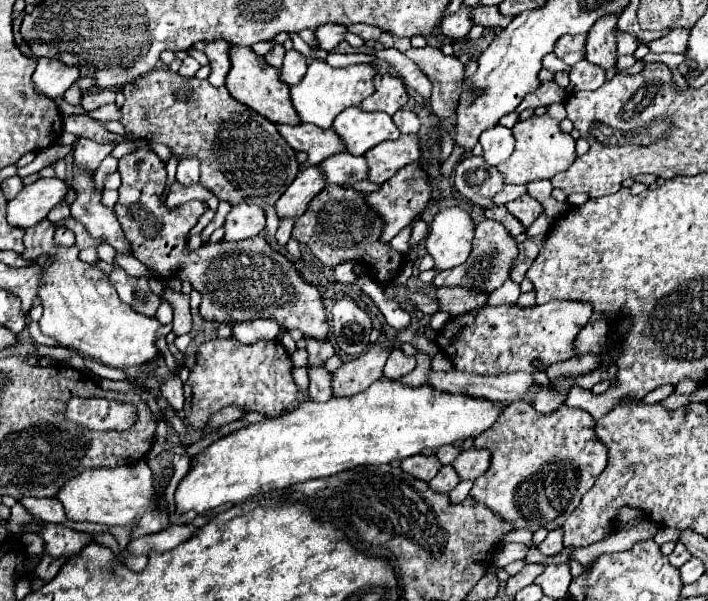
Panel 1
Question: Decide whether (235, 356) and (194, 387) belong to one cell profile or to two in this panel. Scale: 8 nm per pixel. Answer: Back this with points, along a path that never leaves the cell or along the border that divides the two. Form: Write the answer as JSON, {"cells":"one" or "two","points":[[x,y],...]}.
{"cells":"one","points":[[213,377]]}

